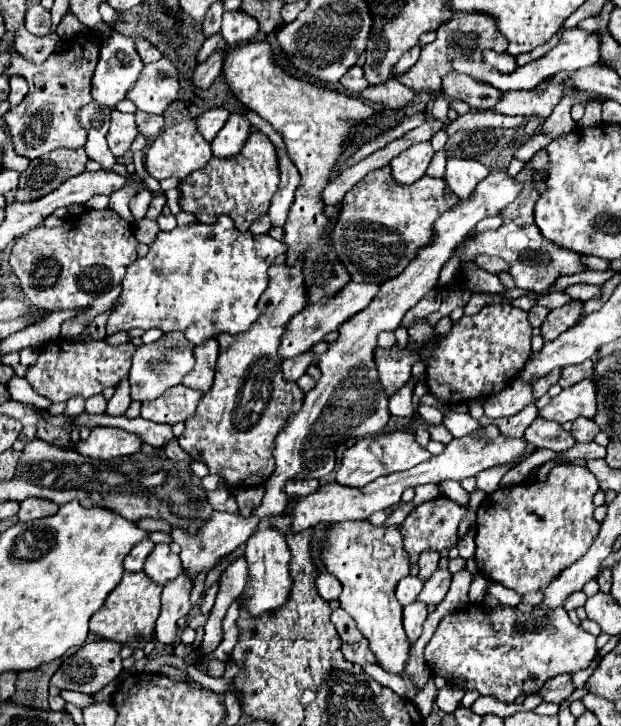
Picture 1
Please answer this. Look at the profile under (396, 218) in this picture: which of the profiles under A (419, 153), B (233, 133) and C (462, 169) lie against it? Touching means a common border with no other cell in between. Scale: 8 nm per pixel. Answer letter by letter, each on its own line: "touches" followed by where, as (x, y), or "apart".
A: touches (399, 183)
B: apart
C: touches (451, 189)

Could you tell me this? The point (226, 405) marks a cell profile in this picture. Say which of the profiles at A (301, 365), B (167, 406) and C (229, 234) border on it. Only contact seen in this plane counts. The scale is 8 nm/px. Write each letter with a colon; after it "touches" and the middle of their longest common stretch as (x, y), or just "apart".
A: touches (283, 375)
B: touches (196, 408)
C: touches (256, 307)

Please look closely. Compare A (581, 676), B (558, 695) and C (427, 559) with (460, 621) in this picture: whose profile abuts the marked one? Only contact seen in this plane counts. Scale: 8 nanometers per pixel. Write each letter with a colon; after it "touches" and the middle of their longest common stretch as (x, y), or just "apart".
A: touches (584, 668)
B: touches (552, 678)
C: apart

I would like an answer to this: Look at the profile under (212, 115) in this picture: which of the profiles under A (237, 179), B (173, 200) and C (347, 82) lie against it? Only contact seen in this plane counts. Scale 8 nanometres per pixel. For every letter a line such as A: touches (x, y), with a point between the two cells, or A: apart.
A: apart
B: apart
C: apart

